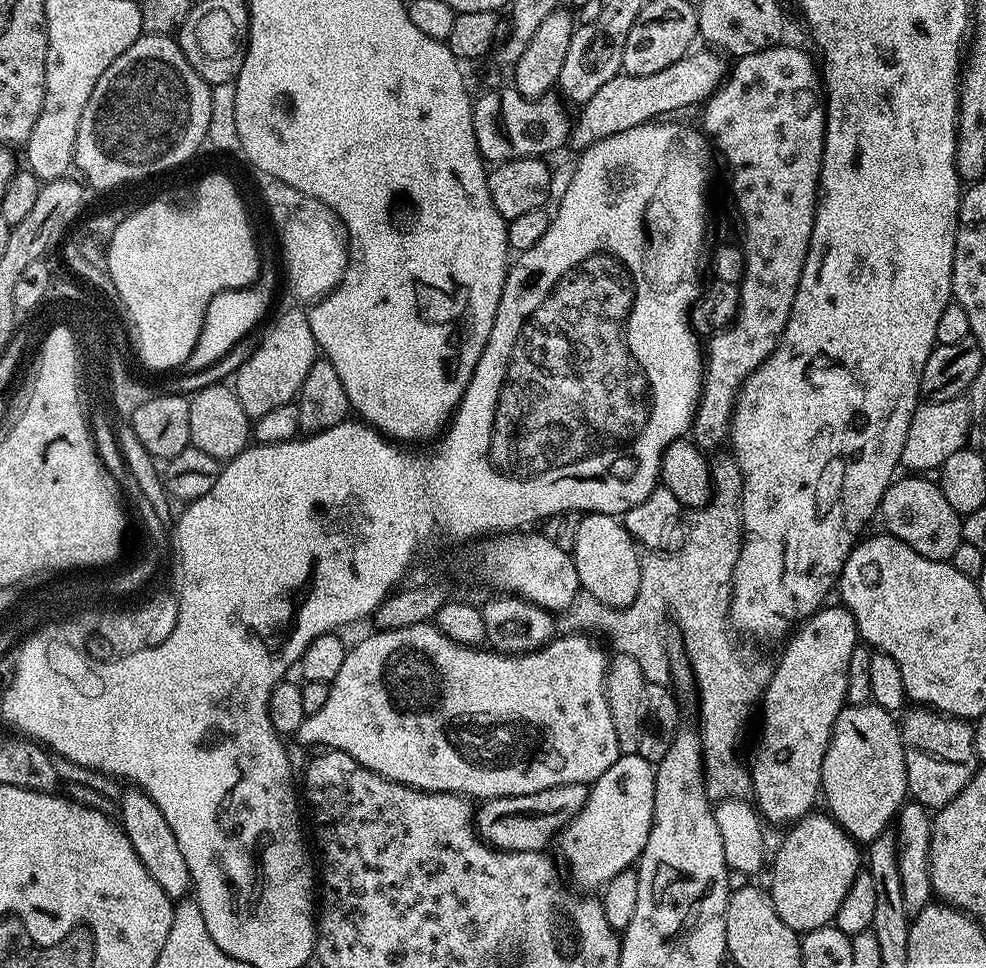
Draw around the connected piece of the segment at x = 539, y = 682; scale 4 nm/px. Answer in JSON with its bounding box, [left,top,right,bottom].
[294,623,621,802]

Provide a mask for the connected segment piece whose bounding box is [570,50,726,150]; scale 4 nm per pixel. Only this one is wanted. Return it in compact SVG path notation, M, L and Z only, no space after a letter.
M715 50L703 51L689 52L674 66L658 70L658 74L619 74L611 78L579 109L580 117L575 117L570 133L571 147L583 150L594 142L602 142L602 138L610 138L610 134L622 134L622 130L667 117L664 116L667 112L680 112L691 104L701 105L726 79L725 57Z

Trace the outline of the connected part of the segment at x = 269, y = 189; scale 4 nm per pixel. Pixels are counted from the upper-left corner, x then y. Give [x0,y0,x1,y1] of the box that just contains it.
[264,179,348,302]

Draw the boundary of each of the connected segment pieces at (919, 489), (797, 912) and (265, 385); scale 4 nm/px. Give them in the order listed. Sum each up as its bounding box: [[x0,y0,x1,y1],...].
[[878,474,962,561],[770,815,862,934],[234,308,318,418]]

